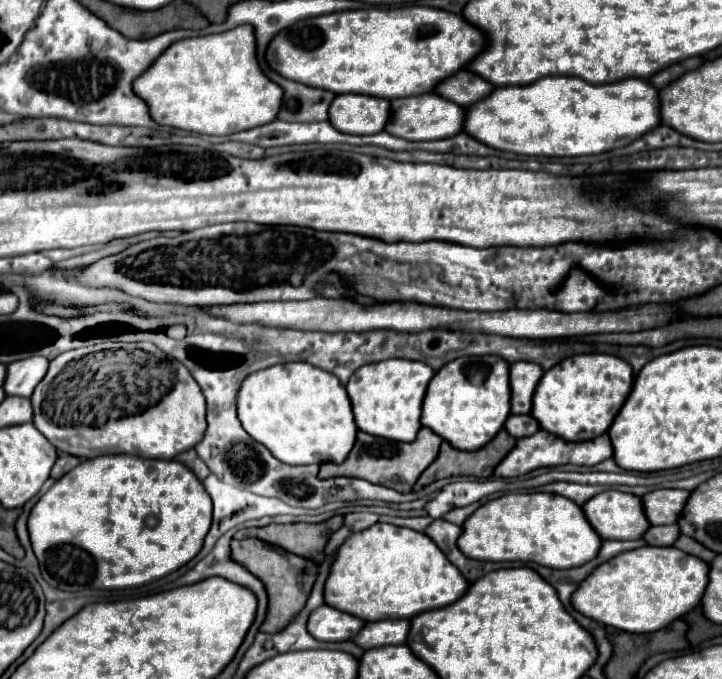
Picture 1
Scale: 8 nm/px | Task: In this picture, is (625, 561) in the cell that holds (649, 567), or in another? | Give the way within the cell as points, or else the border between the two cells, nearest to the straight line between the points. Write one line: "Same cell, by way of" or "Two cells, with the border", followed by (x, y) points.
Same cell, by way of (637, 560)

